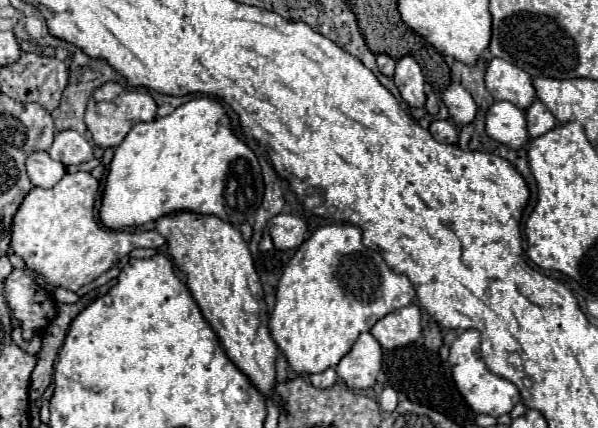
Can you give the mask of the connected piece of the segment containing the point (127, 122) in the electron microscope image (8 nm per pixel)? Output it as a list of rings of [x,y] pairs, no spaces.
[[[109,81],[91,93],[85,113],[85,125],[91,131],[95,145],[107,149],[107,147],[117,147],[133,125],[153,121],[155,115],[157,115],[157,103],[147,91],[131,91],[115,81]]]

